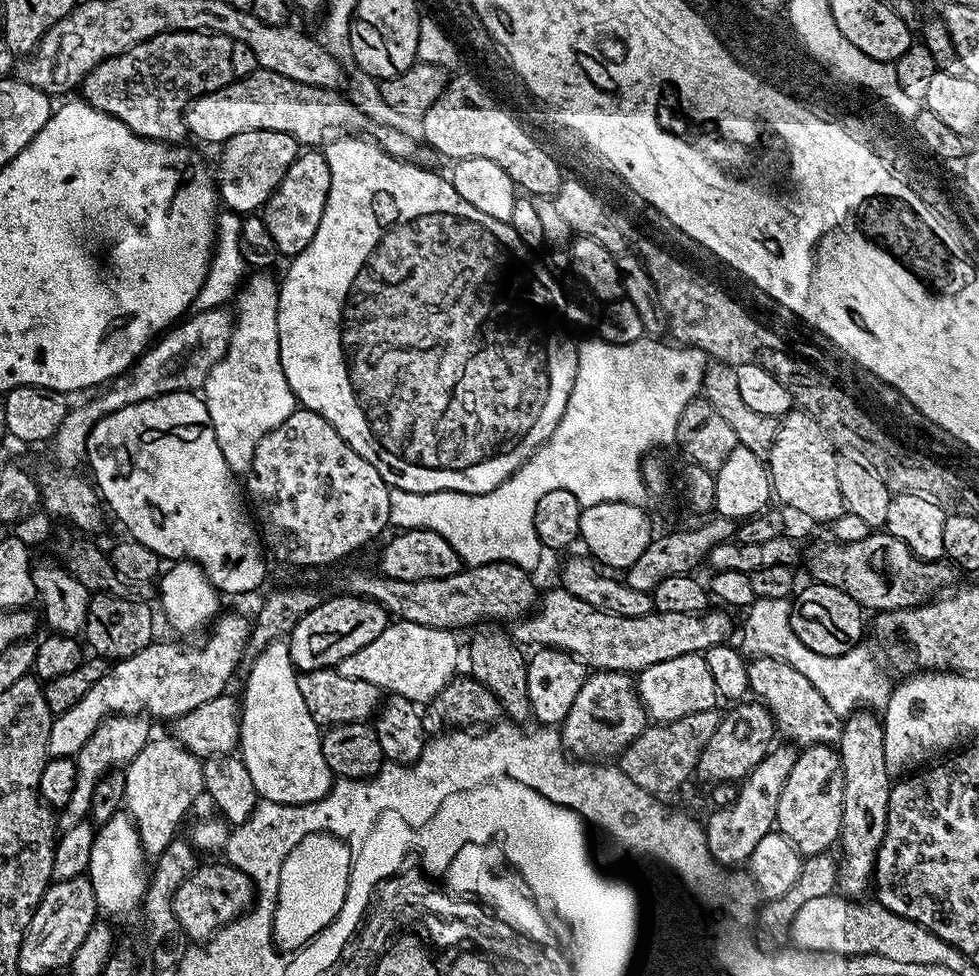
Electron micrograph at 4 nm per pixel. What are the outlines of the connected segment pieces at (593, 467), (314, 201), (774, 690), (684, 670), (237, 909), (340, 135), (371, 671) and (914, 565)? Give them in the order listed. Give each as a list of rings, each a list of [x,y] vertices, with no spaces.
[[[599,338],[588,340],[576,349],[576,377],[566,402],[566,410],[548,441],[506,482],[486,494],[431,492],[414,494],[410,490],[390,491],[389,525],[396,530],[417,528],[442,534],[454,546],[465,565],[516,564],[535,570],[540,564],[542,545],[534,530],[534,510],[542,494],[549,490],[570,490],[581,506],[599,504],[643,505],[650,493],[644,485],[644,462],[653,449],[676,443],[678,418],[692,400],[701,395],[710,358],[702,350],[677,346],[660,338],[645,338],[629,344],[611,344]]]
[[[301,151],[290,166],[290,170],[286,170],[286,178],[282,178],[282,182],[278,182],[274,194],[262,209],[264,221],[267,228],[270,229],[270,235],[274,238],[274,246],[278,246],[281,257],[297,256],[302,254],[302,250],[306,250],[306,246],[310,246],[310,238],[314,238],[314,234],[318,234],[318,222],[322,222],[322,210],[326,210],[326,198],[329,194],[330,166],[326,162],[323,151]]]
[[[757,656],[748,660],[748,686],[751,695],[767,708],[776,721],[779,735],[789,736],[796,746],[810,744],[835,745],[840,738],[842,718],[830,710],[830,705],[818,690],[794,666],[769,656]]]
[[[699,652],[682,654],[682,658],[670,658],[670,662],[658,662],[639,673],[638,695],[644,702],[644,711],[656,722],[698,714],[702,710],[716,708],[718,704],[718,693],[710,674],[710,666],[706,666]]]
[[[219,862],[220,864],[201,863],[196,871],[188,876],[172,899],[174,918],[178,922],[181,933],[188,936],[192,942],[203,942],[228,924],[232,924],[245,911],[253,907],[257,898],[256,885],[250,877],[242,874],[242,870],[233,864]]]
[[[259,67],[254,74],[233,79],[227,88],[193,100],[184,111],[184,127],[189,137],[216,146],[223,146],[227,140],[234,138],[234,134],[242,134],[246,130],[278,130],[282,134],[290,134],[301,146],[327,146],[334,140],[359,137],[370,128],[368,116],[362,114],[362,110],[358,110],[347,95],[340,94],[330,88],[306,86],[302,82],[294,82],[294,78],[282,78],[282,74]]]
[[[396,620],[369,642],[362,646],[362,650],[354,650],[350,658],[342,658],[338,670],[346,674],[346,678],[358,678],[358,682],[370,682],[380,688],[381,693],[401,696],[412,701],[417,706],[427,705],[428,701],[441,692],[446,685],[457,675],[456,667],[462,664],[462,644],[456,641],[457,633],[446,628],[435,628],[434,626],[422,626],[418,622],[406,622]]]
[[[886,530],[873,531],[853,544],[824,544],[812,556],[812,577],[817,584],[841,588],[854,598],[861,609],[873,608],[873,613],[896,612],[900,608],[917,607],[935,597],[939,588],[952,580],[954,568],[948,562],[920,560],[898,538]]]

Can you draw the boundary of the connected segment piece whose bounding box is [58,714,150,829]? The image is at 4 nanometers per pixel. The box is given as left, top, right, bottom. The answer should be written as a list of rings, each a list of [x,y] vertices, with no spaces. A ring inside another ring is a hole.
[[[147,715],[138,716],[108,716],[96,727],[94,734],[82,746],[82,750],[77,752],[74,759],[76,761],[76,785],[66,802],[66,806],[59,813],[58,824],[61,829],[70,828],[78,822],[84,820],[91,810],[91,798],[98,782],[108,772],[123,769],[133,758],[148,745],[150,733],[148,733]]]

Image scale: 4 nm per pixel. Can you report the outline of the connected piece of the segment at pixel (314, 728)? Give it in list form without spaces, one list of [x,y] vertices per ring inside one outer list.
[[[277,638],[273,644],[266,646],[264,652],[259,652],[251,663],[252,669],[249,670],[248,681],[244,684],[244,706],[242,702],[242,707],[239,709],[240,742],[238,745],[238,755],[240,759],[243,760],[246,770],[250,774],[250,782],[254,782],[254,790],[256,791],[257,797],[259,797],[261,801],[269,800],[275,804],[306,804],[318,802],[331,790],[334,777],[332,771],[326,766],[326,758],[322,758],[322,746],[320,745],[322,735],[321,725],[314,722],[310,710],[306,710],[306,702],[302,699],[301,692],[298,691],[298,682],[296,681],[298,673],[296,667],[292,665],[287,639]]]

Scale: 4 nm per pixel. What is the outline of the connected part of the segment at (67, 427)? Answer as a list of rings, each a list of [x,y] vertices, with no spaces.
[[[227,307],[211,308],[205,312],[193,311],[187,318],[167,329],[151,347],[141,352],[135,364],[103,389],[104,396],[96,396],[77,408],[76,405],[69,407],[58,434],[50,441],[52,456],[60,463],[57,465],[64,470],[79,469],[76,467],[82,464],[88,450],[88,436],[103,416],[171,392],[196,392],[203,389],[210,370],[230,346],[233,319],[233,313]]]

